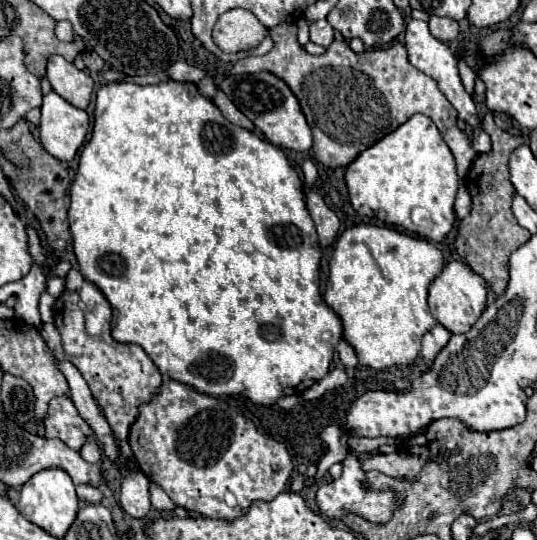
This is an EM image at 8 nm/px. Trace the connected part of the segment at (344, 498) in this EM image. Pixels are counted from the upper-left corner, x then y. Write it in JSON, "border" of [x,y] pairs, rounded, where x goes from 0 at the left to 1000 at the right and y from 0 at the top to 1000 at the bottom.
{"border":[[[652,839],[652,843],[637,854],[637,861],[641,861],[637,880],[633,880],[629,887],[615,891],[615,894],[600,894],[596,906],[592,906],[592,913],[588,913],[588,928],[592,928],[592,935],[596,935],[596,946],[600,946],[603,954],[611,954],[611,957],[622,957],[622,961],[633,961],[644,946],[659,946],[659,950],[667,950],[667,954],[674,954],[674,957],[682,957],[682,961],[689,961],[689,965],[696,965],[696,969],[719,969],[719,961],[726,961],[726,946],[730,946],[730,943],[737,939],[737,931],[741,931],[737,917],[734,917],[730,909],[696,913],[696,909],[678,906],[674,891],[682,887],[682,876],[674,872],[670,854],[663,850],[663,843]]]}

